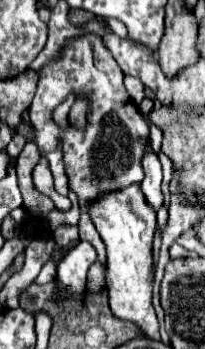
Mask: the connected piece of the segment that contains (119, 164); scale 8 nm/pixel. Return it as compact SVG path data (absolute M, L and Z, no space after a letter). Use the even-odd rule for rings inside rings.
M87 33L67 39L57 57L41 67L37 93L29 107L29 119L35 125L35 143L41 151L53 151L57 139L63 139L65 173L69 177L69 189L75 193L79 193L79 185L125 187L131 183L141 183L143 169L139 165L139 157L143 155L143 137L149 135L149 125L129 97L123 85L123 73L99 35ZM71 91L75 95L87 93L93 99L93 109L85 131L77 131L73 127L63 131L51 119L51 111L63 103Z

